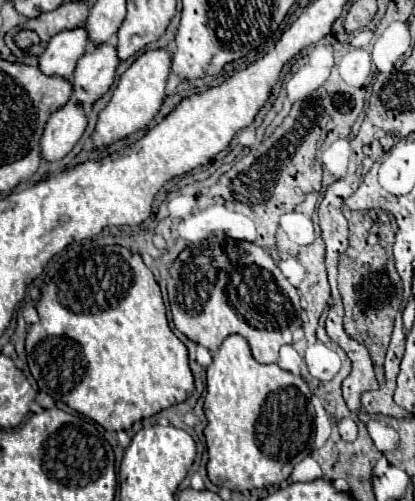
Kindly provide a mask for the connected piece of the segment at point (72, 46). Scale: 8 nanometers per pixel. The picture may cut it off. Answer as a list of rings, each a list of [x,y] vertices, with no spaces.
[[[79,26],[75,30],[61,30],[51,38],[47,50],[39,58],[39,68],[47,76],[71,78],[77,60],[85,54],[89,46],[87,28]]]

